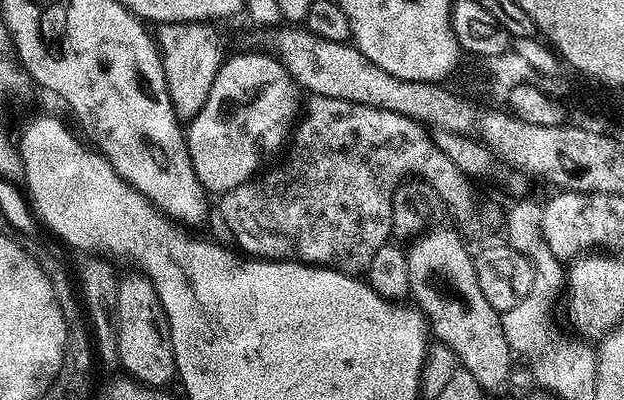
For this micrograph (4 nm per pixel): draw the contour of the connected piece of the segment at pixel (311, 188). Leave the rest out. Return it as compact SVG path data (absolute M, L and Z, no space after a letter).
M311 96L309 100L304 105L304 116L293 130L288 145L290 154L275 169L267 168L240 183L240 187L232 187L232 191L221 194L219 201L222 202L217 212L224 223L228 223L234 245L243 254L264 261L300 261L304 265L321 265L341 273L365 274L376 251L391 240L394 193L407 179L424 179L441 193L442 205L450 208L451 215L463 230L474 229L481 223L482 205L474 194L475 182L466 177L440 147L436 147L427 126L404 115L396 115L396 111L364 107L360 103L348 103L348 99Z

